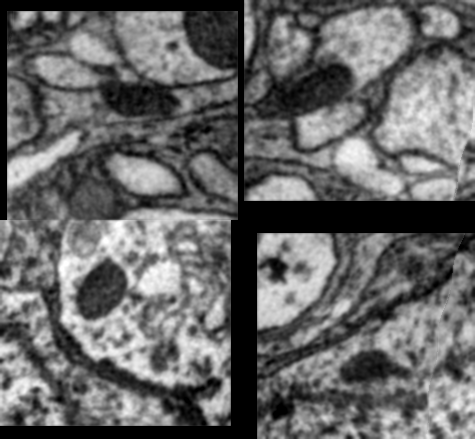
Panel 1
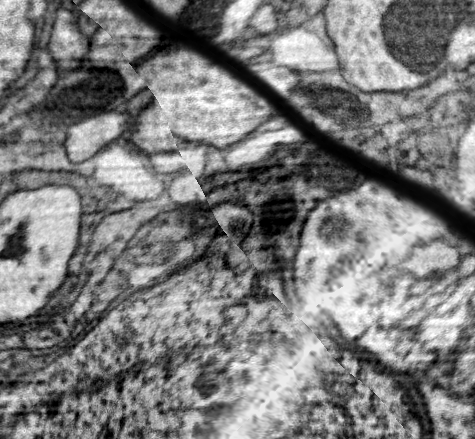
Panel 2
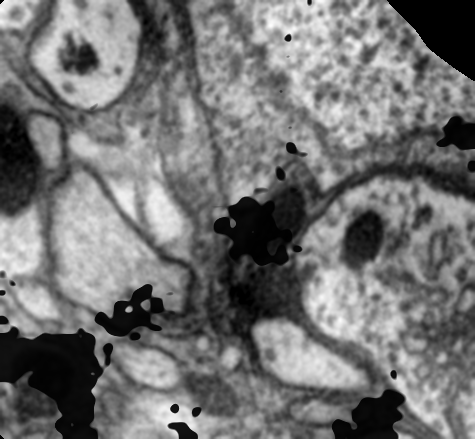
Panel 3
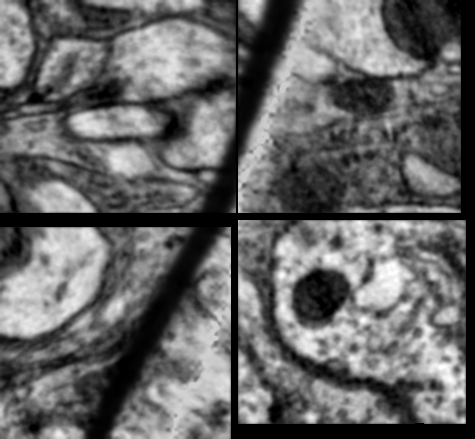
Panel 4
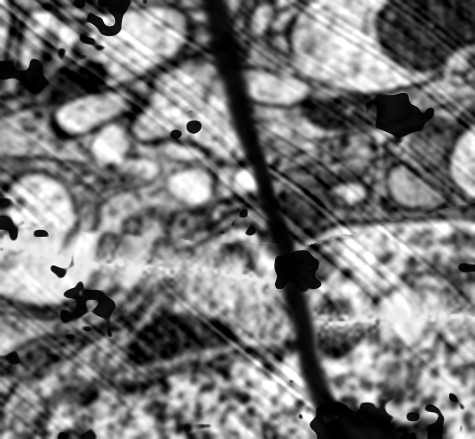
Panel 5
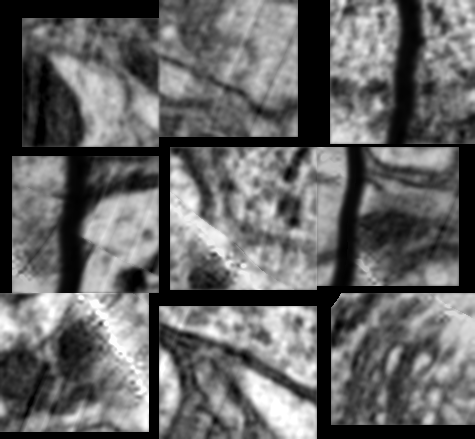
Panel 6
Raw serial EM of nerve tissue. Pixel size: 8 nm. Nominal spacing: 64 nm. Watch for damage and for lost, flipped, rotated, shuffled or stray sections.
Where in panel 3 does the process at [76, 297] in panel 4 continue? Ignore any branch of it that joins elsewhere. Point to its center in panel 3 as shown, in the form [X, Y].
[85, 54]

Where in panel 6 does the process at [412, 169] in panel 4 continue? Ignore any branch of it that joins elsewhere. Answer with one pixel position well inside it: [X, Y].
[222, 406]

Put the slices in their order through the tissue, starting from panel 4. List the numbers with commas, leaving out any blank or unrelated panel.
4, 5, 1, 2, 6, 3

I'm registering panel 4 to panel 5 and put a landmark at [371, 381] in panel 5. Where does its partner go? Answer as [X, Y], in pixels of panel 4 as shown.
[355, 341]

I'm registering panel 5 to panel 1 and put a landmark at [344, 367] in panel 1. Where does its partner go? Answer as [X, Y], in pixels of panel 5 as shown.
[142, 340]

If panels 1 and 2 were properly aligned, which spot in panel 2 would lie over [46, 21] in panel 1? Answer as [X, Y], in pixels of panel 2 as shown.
[261, 34]

